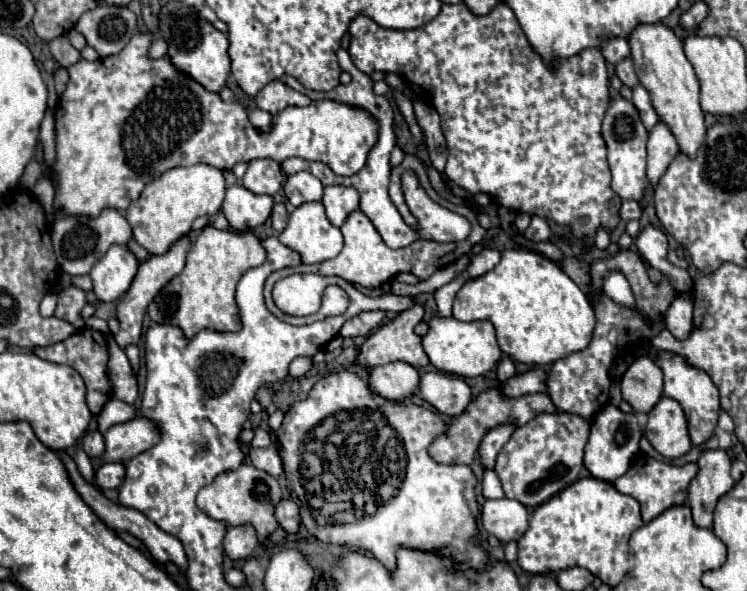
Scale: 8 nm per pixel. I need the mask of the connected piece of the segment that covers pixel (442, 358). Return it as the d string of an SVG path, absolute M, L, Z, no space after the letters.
M434 317L428 325L430 325L430 331L422 337L422 345L430 363L442 373L460 375L460 377L480 377L492 371L502 359L502 351L496 343L494 327L490 321L462 323L454 317L448 317L448 319Z

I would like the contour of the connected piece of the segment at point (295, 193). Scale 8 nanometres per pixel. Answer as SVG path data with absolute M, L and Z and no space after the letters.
M308 171L294 173L284 183L284 193L294 207L310 203L310 201L320 201L322 189L324 189L322 183Z

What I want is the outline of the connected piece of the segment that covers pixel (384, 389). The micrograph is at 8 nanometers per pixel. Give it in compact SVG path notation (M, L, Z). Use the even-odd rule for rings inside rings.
M394 361L382 367L370 369L370 385L378 395L390 401L404 401L418 393L420 373L402 361Z

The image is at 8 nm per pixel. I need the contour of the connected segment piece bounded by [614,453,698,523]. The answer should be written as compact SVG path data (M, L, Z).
M640 453L632 467L614 481L614 487L624 493L624 495L632 495L634 499L638 499L640 507L642 507L642 519L644 523L652 521L656 515L660 515L662 511L676 507L676 505L684 505L686 499L686 489L690 485L690 481L696 477L698 473L698 465L696 463L686 463L684 467L670 467L662 461L656 461L644 453Z

